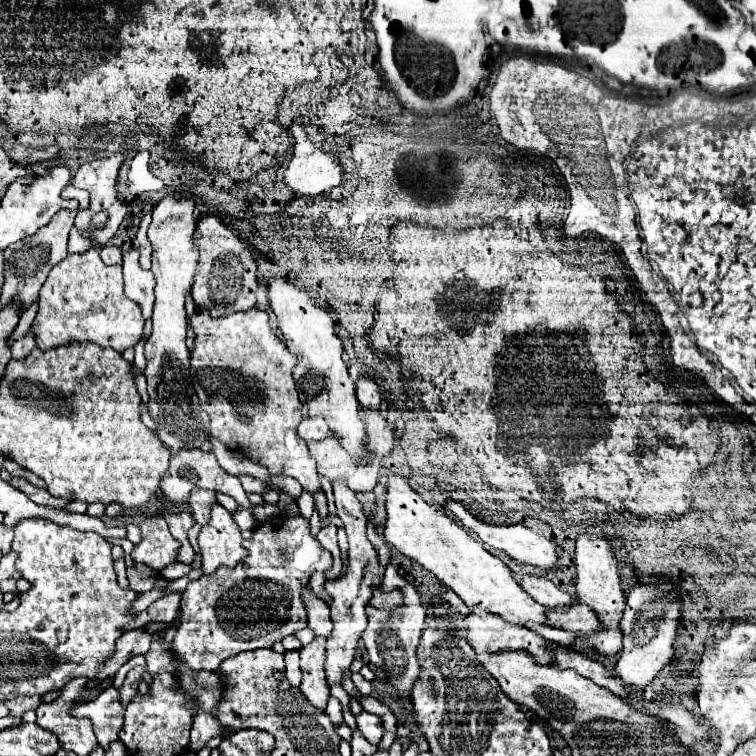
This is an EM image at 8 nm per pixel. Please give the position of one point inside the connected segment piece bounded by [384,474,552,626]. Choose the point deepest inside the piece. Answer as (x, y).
(421, 532)

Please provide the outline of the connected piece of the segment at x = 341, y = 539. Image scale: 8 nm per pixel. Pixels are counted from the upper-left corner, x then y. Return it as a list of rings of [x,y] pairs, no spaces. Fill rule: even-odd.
[[[338,528],[337,538],[338,538],[338,543],[341,550],[341,557],[343,562],[342,570],[340,573],[340,576],[342,576],[345,574],[347,569],[348,538],[345,531],[341,528]]]

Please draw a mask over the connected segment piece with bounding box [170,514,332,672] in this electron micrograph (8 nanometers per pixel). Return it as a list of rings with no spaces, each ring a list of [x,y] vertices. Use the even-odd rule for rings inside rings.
[[[278,514],[256,524],[252,538],[244,540],[244,548],[248,550],[248,556],[234,570],[222,566],[214,574],[204,574],[200,580],[190,582],[182,592],[182,616],[170,652],[178,660],[186,662],[194,672],[216,672],[220,662],[230,656],[244,650],[272,646],[306,628],[308,616],[300,592],[304,586],[310,586],[310,576],[314,572],[326,572],[332,568],[332,554],[320,546],[316,536],[310,534],[310,520],[302,514]]]

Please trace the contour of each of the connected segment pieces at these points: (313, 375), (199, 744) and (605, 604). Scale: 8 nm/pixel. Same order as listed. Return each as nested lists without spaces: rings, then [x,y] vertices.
[[[272,276],[268,280],[268,300],[270,308],[278,318],[278,328],[284,334],[290,352],[296,352],[298,364],[294,370],[294,382],[300,400],[308,404],[310,416],[324,416],[330,430],[342,440],[342,446],[352,454],[352,458],[368,460],[372,454],[364,448],[364,424],[358,414],[358,400],[354,394],[354,384],[350,380],[346,362],[342,358],[342,340],[334,328],[330,312],[320,306],[306,290],[294,286],[282,276]]]
[[[202,710],[202,712],[198,712],[198,716],[194,718],[194,724],[192,724],[190,748],[194,752],[200,752],[212,736],[224,736],[224,730],[220,728],[218,720],[210,712]]]
[[[590,526],[576,538],[576,596],[582,604],[588,604],[598,618],[604,622],[606,630],[596,632],[588,636],[588,642],[594,650],[598,650],[602,656],[614,656],[616,652],[622,650],[622,630],[620,630],[620,621],[624,612],[624,592],[620,584],[620,574],[618,574],[618,562],[614,554],[610,554],[610,544],[606,542],[606,536],[600,526]]]

